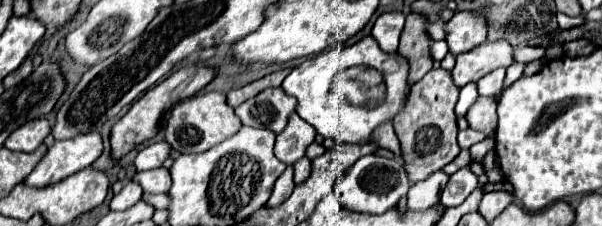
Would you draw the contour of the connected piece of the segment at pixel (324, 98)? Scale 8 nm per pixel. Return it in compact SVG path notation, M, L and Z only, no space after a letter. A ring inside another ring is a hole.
M368 35L368 37L360 39L358 43L344 47L340 51L322 51L314 57L308 57L302 65L292 69L292 73L282 83L282 89L288 95L296 97L296 101L298 101L296 113L304 121L308 121L316 129L316 133L320 133L322 137L330 137L336 143L370 143L376 127L392 121L406 107L408 71L410 71L408 59L404 55L400 55L398 51L396 53L384 53L380 49L380 45L376 43L376 39L372 35ZM354 65L370 65L384 75L388 95L386 95L386 101L382 105L378 105L376 111L366 111L364 107L354 107L354 105L350 105L350 111L341 111L347 108L348 101L342 93L336 91L336 75L342 69L348 69ZM330 107L336 107L335 111L332 111Z

